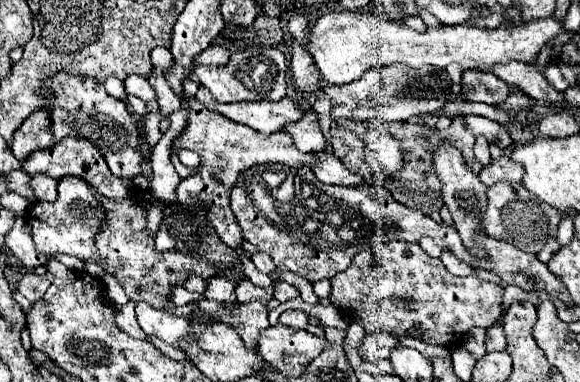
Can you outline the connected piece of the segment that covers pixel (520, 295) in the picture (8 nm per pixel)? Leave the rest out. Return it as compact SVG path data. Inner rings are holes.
M508 284L506 292L504 292L504 298L502 298L502 318L504 318L504 312L508 310L508 306L512 306L514 302L522 302L522 300L528 300L530 304L534 304L534 308L538 308L538 302L540 302L540 298L536 298L534 292L526 292L518 286Z

